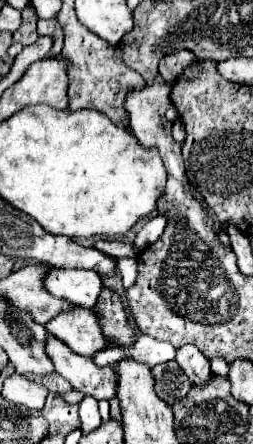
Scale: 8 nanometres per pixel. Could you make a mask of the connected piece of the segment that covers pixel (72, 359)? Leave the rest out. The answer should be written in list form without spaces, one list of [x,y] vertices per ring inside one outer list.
[[[48,334],[46,350],[56,366],[56,372],[60,372],[60,376],[64,376],[74,388],[96,400],[114,398],[116,392],[114,392],[114,376],[110,366],[106,368],[94,366],[90,358],[72,352],[70,348],[66,348],[66,344],[56,340],[52,334]]]

